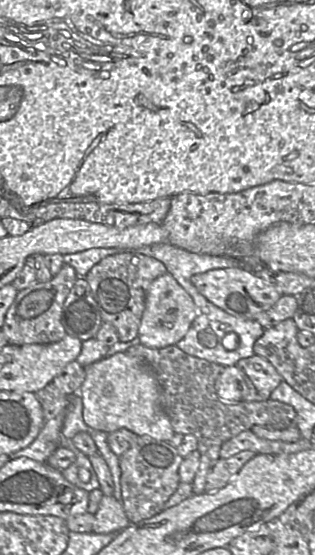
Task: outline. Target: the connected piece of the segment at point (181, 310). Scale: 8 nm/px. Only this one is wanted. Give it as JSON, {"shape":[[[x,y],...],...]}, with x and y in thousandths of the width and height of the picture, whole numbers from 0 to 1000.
{"shape":[[[537,492],[495,501],[476,514],[435,609],[460,625],[517,627],[556,622],[600,595],[622,573],[622,551],[606,533]]]}

